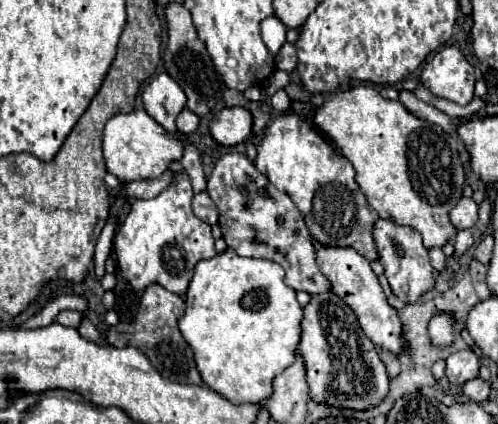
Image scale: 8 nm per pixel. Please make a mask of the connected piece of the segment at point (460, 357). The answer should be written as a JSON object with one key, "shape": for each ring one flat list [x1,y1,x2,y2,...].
{"shape":[[472,349,456,351,446,359,446,377,452,385,464,385,466,381,478,377,480,361]]}

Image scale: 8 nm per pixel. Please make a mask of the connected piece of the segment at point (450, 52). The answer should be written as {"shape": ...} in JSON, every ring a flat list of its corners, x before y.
{"shape":[[444,47,422,69,420,83,436,97,468,105,474,99,474,69,458,47]]}

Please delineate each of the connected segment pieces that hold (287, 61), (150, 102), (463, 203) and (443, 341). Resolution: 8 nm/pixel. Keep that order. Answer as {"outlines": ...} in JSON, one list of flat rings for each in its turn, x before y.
{"outlines":[[[284,43,276,55,276,67,282,71,292,71,298,63,298,55,296,55,296,47,292,43]],[[168,73,156,75,144,87,142,101,156,123,160,123,170,135,180,137,176,129,176,117,186,107,186,95]],[[462,197,458,201,458,205,450,211,450,221,458,231,474,227,478,221,478,205,472,199]],[[440,311,432,315,428,323,428,337,436,349,448,349,454,345,454,315]]]}

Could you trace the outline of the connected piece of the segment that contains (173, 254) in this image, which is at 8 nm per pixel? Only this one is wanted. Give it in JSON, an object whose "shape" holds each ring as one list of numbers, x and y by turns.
{"shape":[[180,161,170,163,174,181,154,199,136,199,124,223,114,235,114,255,124,279,130,281,134,289,146,289,152,283,166,287,176,295,184,295,192,279,194,267,202,259,212,259,214,239,210,225,204,225,192,213,192,185]]}

